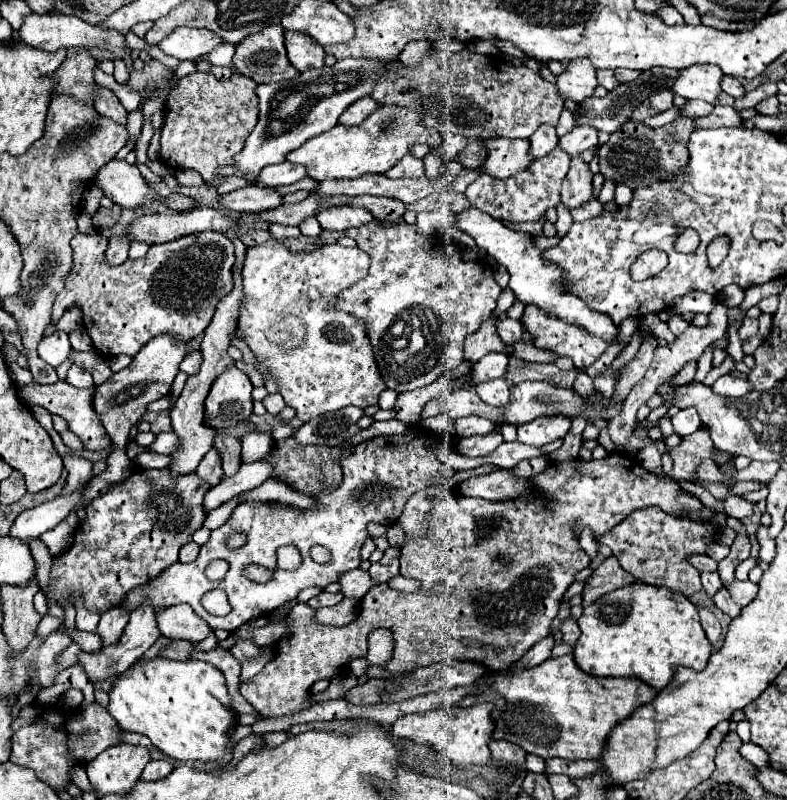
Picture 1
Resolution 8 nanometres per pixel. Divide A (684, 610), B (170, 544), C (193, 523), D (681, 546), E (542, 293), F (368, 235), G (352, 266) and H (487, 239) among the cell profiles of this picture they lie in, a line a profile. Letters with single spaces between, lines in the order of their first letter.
A
B C
D
E H
F
G

